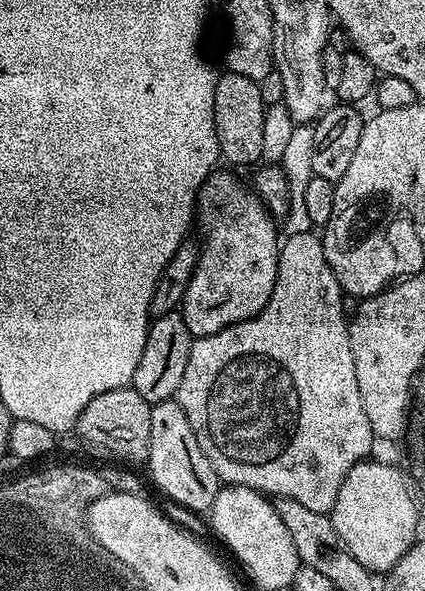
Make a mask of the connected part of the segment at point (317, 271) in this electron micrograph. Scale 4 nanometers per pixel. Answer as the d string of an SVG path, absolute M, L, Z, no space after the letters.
M309 231L295 236L286 236L278 250L278 273L276 286L272 290L272 298L268 298L268 306L260 310L252 318L244 322L236 322L216 334L199 336L194 341L188 354L188 366L184 366L184 378L180 378L177 402L192 425L192 434L196 434L196 442L200 442L200 450L212 462L219 481L223 485L235 488L251 488L270 498L283 496L292 498L292 502L300 502L308 506L308 510L330 513L336 502L336 494L340 494L340 486L352 470L352 466L361 464L371 455L370 447L376 444L372 426L368 426L368 414L364 414L364 402L360 402L360 385L356 383L356 362L352 358L350 345L350 329L348 312L342 309L344 293L336 282L336 274L332 274L332 266L328 266L328 258L324 258L324 246L321 235Z

